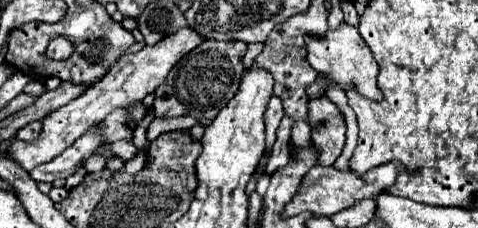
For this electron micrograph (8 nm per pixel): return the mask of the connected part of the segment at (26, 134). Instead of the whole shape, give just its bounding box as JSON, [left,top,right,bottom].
[17,121,41,141]

